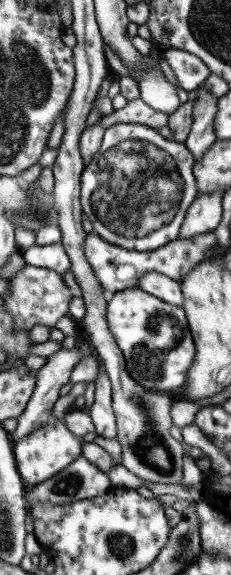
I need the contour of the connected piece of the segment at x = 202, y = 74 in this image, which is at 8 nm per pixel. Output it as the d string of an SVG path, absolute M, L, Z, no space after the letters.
M168 48L163 60L170 67L178 86L185 91L198 88L210 74L208 67L197 56L183 50Z

